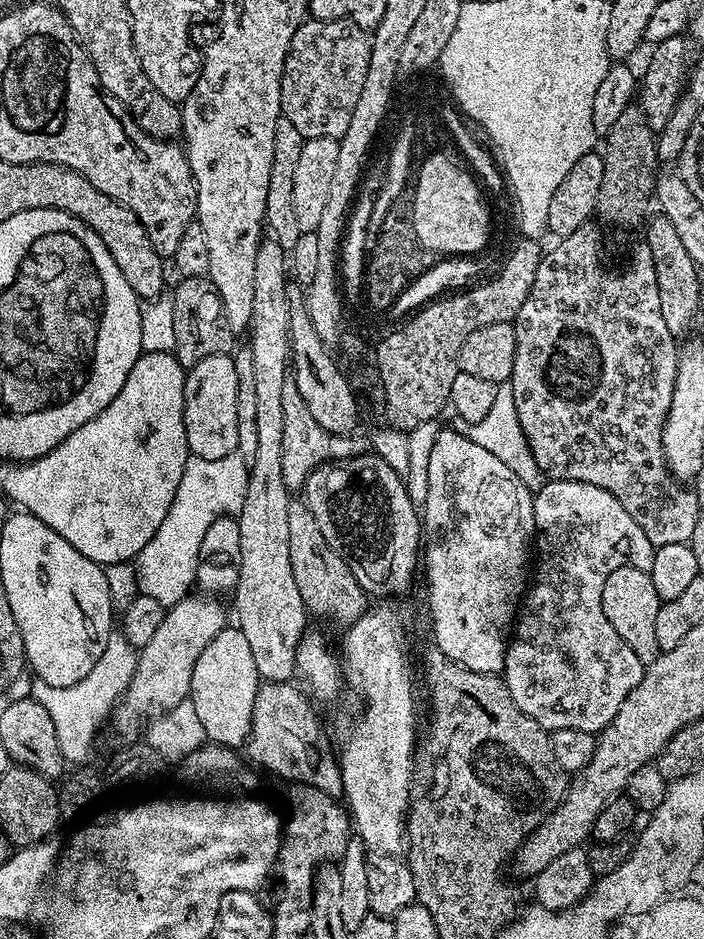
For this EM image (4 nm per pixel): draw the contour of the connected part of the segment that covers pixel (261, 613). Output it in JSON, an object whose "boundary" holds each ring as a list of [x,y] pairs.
{"boundary":[[[275,242],[261,243],[254,258],[254,314],[246,333],[256,379],[258,451],[248,470],[246,498],[238,514],[242,562],[234,593],[234,620],[240,632],[246,634],[246,642],[250,642],[261,681],[270,680],[273,685],[291,681],[297,675],[296,652],[310,619],[294,582],[294,570],[290,570],[288,511],[292,500],[282,478],[282,390],[290,383],[290,314],[294,307],[288,301],[289,287],[285,248]]]}

